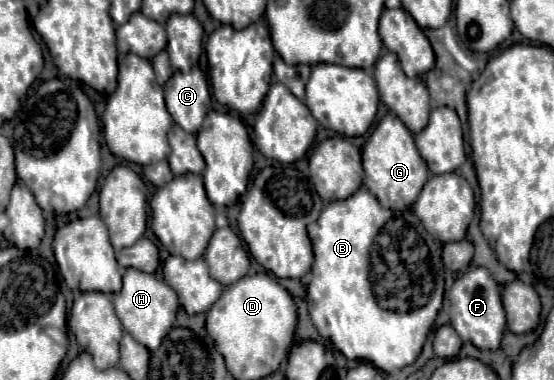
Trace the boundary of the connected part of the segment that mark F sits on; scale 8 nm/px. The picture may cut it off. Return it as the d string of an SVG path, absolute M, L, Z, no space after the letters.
M469 268L469 272L461 274L451 292L451 326L457 330L463 342L471 342L479 350L497 350L507 328L505 310L501 304L501 286L495 282L487 268Z

